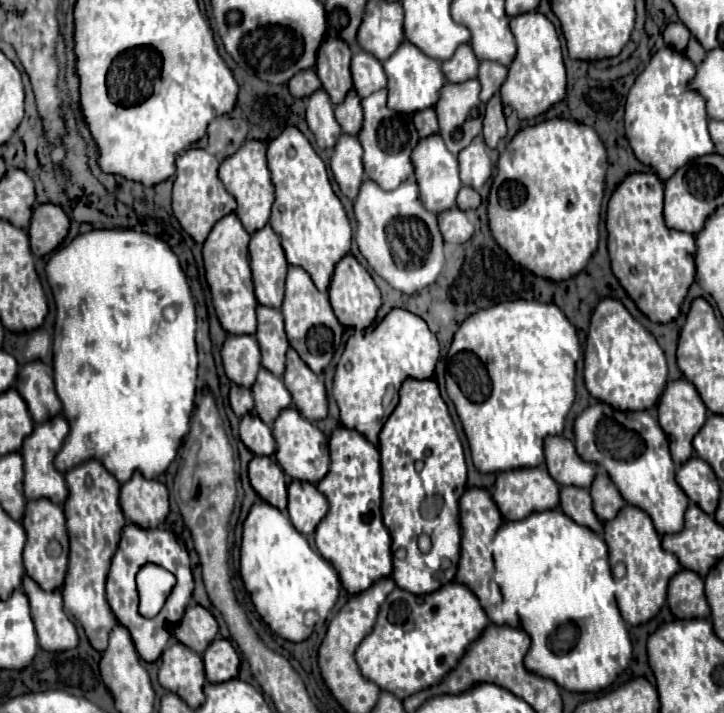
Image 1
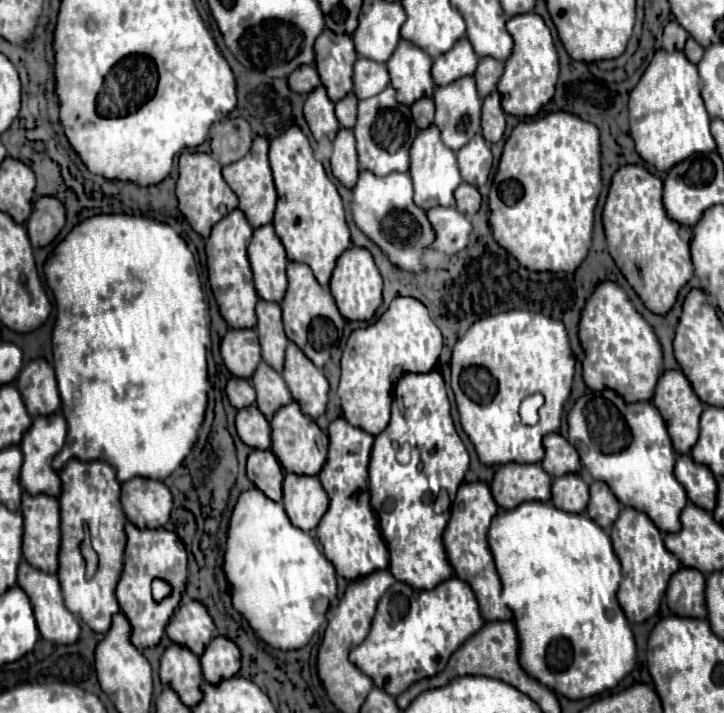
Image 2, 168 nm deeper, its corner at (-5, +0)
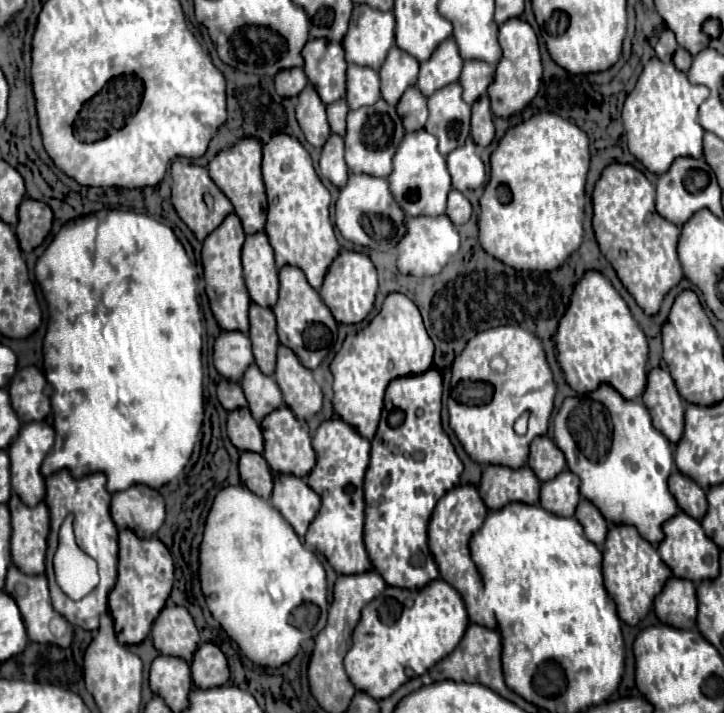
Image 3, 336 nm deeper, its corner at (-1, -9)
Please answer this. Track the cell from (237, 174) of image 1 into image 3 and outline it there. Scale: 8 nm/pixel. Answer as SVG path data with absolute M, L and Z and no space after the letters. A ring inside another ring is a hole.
M241 139L233 147L219 151L209 161L207 171L209 171L209 177L215 181L215 185L231 201L235 213L243 223L245 235L261 231L265 227L265 215L267 215L267 195L261 179L261 143L257 139Z

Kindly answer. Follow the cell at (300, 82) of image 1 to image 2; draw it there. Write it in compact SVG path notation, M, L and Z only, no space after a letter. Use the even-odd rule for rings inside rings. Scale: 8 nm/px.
M299 66L293 74L289 74L289 88L299 94L309 94L321 84L315 66Z

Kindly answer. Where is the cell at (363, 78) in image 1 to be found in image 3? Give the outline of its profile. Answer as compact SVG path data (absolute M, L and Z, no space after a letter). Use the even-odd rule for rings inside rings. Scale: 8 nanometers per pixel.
M347 67L347 103L351 109L359 109L363 105L373 105L381 99L379 91L379 73L371 67Z

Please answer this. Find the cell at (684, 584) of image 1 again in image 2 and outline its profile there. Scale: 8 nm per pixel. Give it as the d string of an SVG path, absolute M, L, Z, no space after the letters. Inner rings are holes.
M681 568L669 580L667 606L681 618L707 618L705 576L693 568Z

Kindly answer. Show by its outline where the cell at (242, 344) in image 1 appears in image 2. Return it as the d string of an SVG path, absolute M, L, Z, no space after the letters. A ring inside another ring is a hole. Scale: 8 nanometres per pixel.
M229 330L221 342L221 356L225 348L225 366L237 376L249 380L261 362L261 346L255 330Z

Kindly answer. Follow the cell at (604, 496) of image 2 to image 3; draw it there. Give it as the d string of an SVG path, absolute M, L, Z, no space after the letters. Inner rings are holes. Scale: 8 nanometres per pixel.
M581 499L581 503L577 505L577 511L575 511L575 519L585 527L585 535L591 543L597 543L597 547L601 547L605 543L609 525L591 501Z

